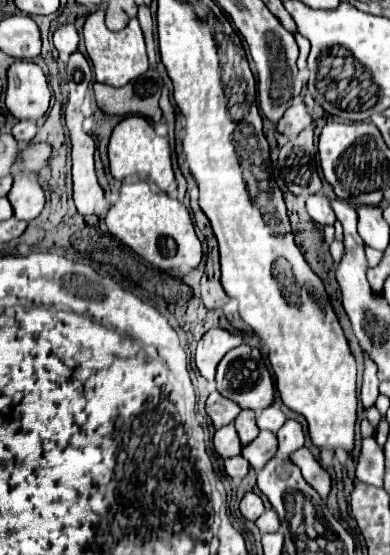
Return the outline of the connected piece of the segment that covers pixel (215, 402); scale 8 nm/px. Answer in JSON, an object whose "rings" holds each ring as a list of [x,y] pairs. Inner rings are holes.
{"rings":[[[218,391],[210,393],[210,397],[208,397],[208,401],[206,401],[206,413],[208,413],[210,419],[212,419],[214,429],[220,429],[220,427],[232,423],[232,421],[238,417],[240,411],[242,411],[242,409],[240,409],[234,401],[222,397]]]}

